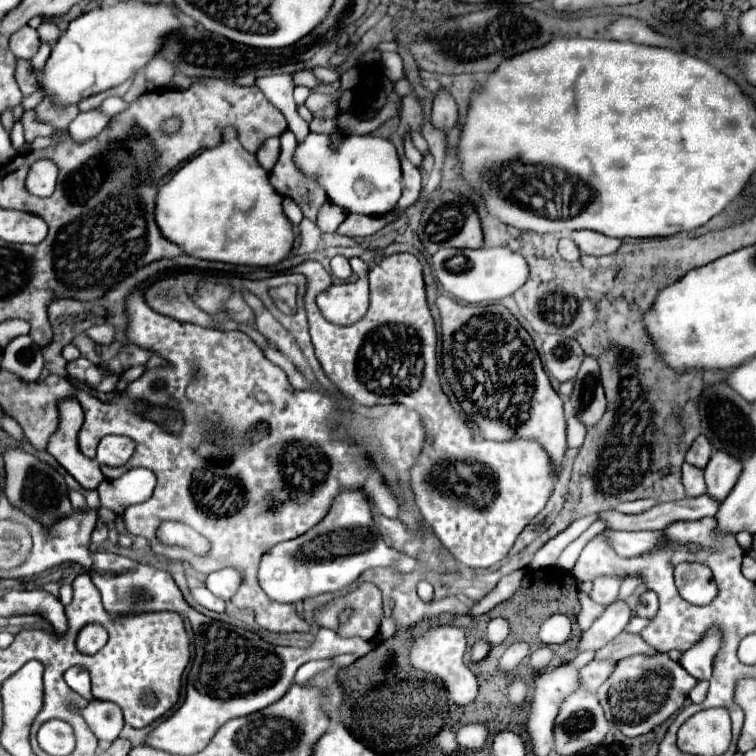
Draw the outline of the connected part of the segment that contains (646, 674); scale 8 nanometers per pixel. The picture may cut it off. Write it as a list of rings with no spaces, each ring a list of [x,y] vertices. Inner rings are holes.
[[[668,654],[630,656],[620,660],[610,678],[600,686],[598,700],[612,726],[626,736],[642,736],[678,712],[694,686],[696,680],[686,676],[686,670],[670,660]]]

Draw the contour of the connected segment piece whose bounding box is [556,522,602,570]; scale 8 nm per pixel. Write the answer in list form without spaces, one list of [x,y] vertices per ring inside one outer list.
[[[598,522],[598,524],[594,524],[594,526],[590,526],[578,540],[574,540],[564,552],[562,552],[562,556],[558,558],[558,568],[562,568],[562,570],[572,570],[574,568],[574,564],[576,564],[576,558],[578,558],[578,554],[580,554],[580,550],[586,546],[586,542],[594,536],[594,534],[598,534],[602,530],[602,524]]]

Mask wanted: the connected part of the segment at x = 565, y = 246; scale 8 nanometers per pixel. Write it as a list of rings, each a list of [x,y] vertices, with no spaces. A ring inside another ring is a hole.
[[[562,236],[560,244],[558,244],[558,252],[564,260],[578,260],[580,258],[580,248],[576,246],[576,242],[570,236]]]

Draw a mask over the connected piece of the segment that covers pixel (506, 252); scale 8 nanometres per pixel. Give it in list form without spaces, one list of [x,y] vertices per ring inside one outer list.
[[[508,246],[502,248],[478,248],[478,250],[456,250],[446,248],[432,256],[432,268],[440,284],[454,294],[458,300],[468,304],[480,302],[494,302],[514,294],[518,288],[524,286],[528,280],[528,264],[526,260],[510,250]]]

